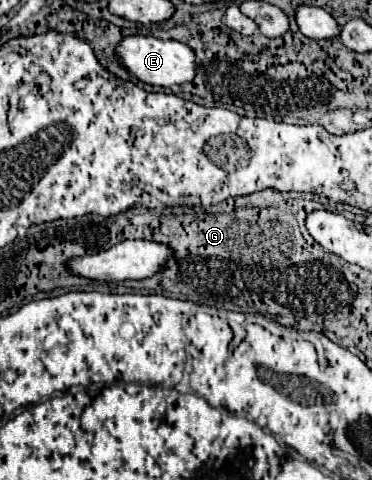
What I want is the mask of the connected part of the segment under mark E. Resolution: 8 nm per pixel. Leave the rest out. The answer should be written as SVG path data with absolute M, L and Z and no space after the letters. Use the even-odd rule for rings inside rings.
M126 36L116 46L116 58L122 68L136 76L144 84L174 86L184 84L196 74L196 56L190 46L176 40L160 40L154 36Z

